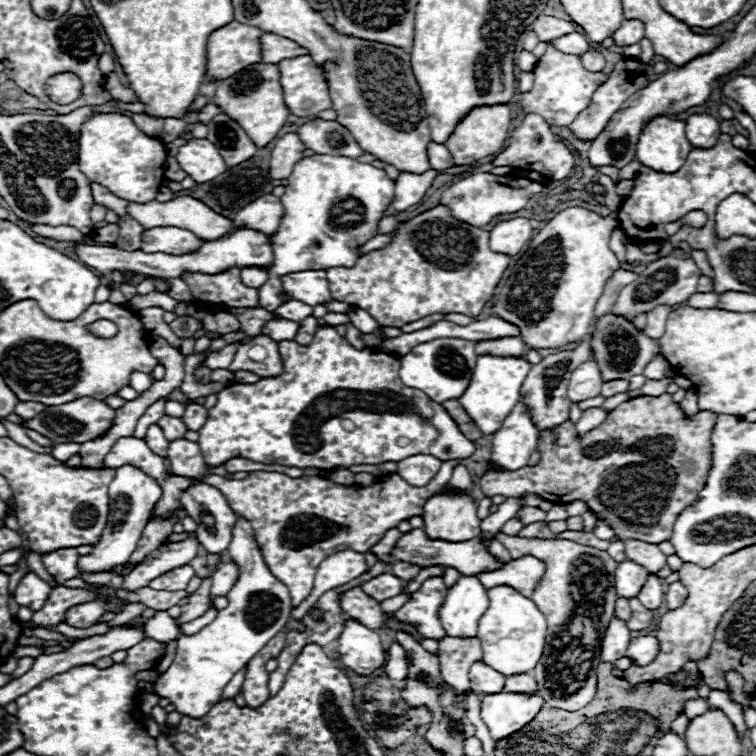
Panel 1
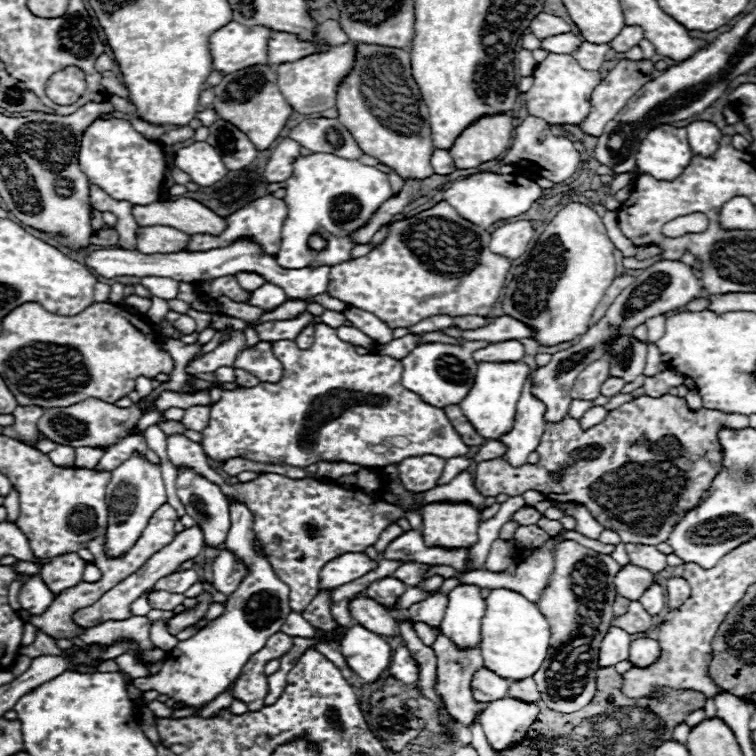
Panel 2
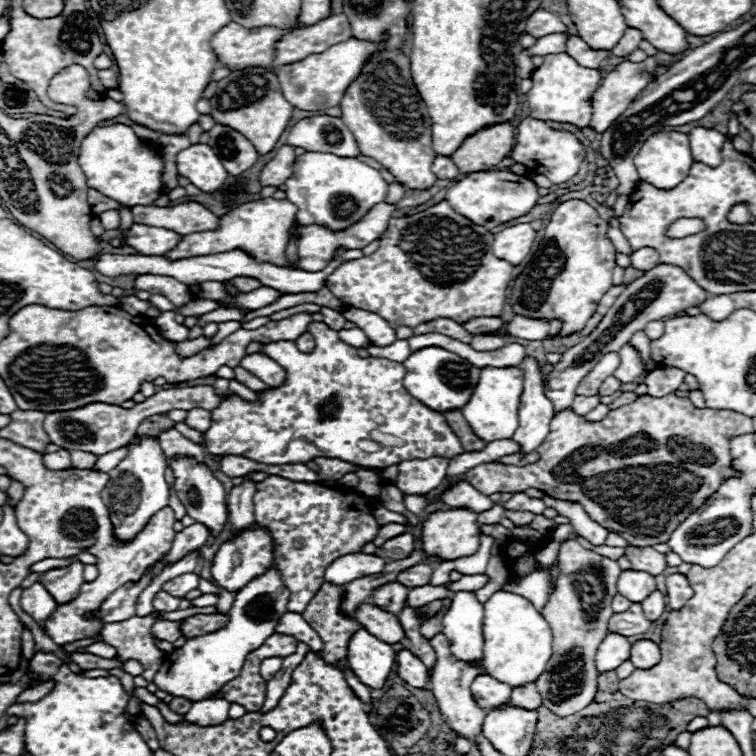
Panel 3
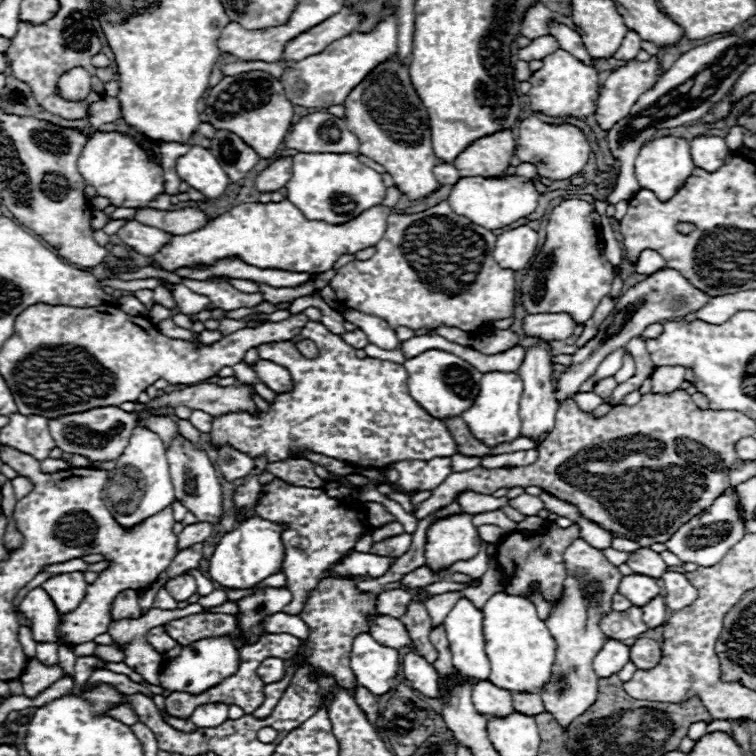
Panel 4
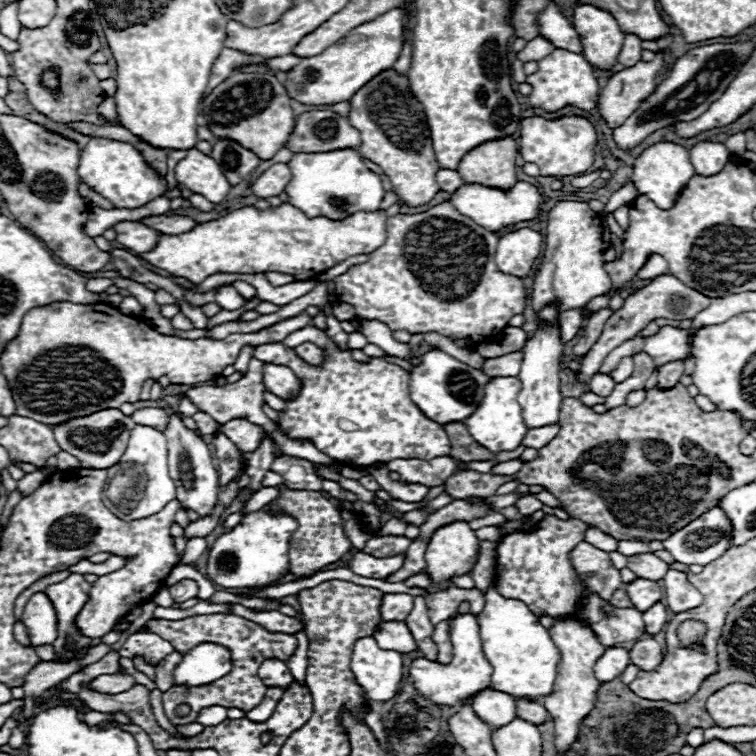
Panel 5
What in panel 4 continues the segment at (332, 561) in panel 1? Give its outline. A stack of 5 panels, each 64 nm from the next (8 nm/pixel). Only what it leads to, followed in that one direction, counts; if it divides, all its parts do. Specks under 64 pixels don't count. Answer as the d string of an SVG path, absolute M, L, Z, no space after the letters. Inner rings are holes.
M352 552L344 560L340 560L336 566L330 568L336 578L350 578L350 576L370 576L378 578L386 574L386 570L394 564L396 560L388 556L376 556L376 554L364 554L364 552Z

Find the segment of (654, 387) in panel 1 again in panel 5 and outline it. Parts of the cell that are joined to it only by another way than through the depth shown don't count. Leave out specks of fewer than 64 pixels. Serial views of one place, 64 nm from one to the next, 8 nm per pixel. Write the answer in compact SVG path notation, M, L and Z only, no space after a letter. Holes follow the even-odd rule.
M670 362L666 366L660 366L660 372L658 372L658 388L666 390L666 388L672 388L680 382L680 376L684 374L684 362Z

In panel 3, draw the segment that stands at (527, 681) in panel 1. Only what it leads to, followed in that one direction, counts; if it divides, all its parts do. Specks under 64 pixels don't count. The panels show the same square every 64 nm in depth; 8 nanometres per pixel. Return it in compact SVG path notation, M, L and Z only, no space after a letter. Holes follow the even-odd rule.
M526 684L526 688L512 688L510 702L514 706L522 706L526 710L536 710L542 704L542 698L534 684Z

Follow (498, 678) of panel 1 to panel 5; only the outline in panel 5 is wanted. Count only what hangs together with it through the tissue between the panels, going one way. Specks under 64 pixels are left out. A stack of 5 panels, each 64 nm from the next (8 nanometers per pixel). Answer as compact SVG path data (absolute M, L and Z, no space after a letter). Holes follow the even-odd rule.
M492 688L478 692L472 700L472 708L484 722L490 724L490 728L500 728L502 724L508 724L508 720L516 718L514 698L504 696L504 692L494 692Z

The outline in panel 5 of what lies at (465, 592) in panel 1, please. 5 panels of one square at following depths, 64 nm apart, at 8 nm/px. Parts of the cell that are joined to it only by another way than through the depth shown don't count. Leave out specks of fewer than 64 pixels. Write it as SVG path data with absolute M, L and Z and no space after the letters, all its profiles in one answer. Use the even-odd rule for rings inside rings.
M452 614L448 618L450 622L450 640L454 646L454 656L452 662L447 665L430 661L426 658L414 659L408 666L408 676L412 686L428 698L432 704L460 704L466 698L472 698L476 692L490 688L490 674L492 666L488 664L484 652L482 652L482 640L480 640L480 626L474 614ZM424 678L424 680L422 680Z

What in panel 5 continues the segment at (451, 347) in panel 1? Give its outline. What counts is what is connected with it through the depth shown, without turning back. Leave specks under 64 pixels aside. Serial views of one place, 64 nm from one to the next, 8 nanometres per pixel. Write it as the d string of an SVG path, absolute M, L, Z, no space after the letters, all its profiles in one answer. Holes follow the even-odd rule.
M442 350L426 352L418 366L412 366L408 360L398 360L398 358L388 358L388 360L396 362L398 366L410 372L410 398L430 420L438 424L466 420L484 398L484 386L488 382L488 376Z

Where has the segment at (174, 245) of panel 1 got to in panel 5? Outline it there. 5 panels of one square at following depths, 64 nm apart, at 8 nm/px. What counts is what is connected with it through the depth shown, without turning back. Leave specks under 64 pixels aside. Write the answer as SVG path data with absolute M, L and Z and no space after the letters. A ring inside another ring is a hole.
M120 222L114 228L116 228L116 242L136 254L154 250L158 244L158 238L162 236L162 232L148 228L140 222Z

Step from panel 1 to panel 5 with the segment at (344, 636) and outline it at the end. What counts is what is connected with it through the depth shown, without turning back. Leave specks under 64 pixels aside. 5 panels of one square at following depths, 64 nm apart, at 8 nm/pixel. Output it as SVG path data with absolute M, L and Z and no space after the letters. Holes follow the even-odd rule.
M366 636L354 644L350 668L368 698L384 702L398 692L402 680L402 654L384 650L372 636Z

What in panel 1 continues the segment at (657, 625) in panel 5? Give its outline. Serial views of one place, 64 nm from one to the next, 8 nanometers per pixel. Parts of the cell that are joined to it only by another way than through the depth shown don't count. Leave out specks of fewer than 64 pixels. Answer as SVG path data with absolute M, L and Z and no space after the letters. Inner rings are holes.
M656 574L648 576L648 580L644 582L644 588L638 594L638 600L650 610L662 606L662 602L664 602L664 586L662 586L662 580Z

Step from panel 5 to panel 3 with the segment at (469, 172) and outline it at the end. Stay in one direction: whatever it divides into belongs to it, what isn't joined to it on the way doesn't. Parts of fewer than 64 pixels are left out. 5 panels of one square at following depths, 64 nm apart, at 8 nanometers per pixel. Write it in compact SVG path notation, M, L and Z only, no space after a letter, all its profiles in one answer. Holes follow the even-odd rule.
M510 122L496 124L468 136L468 140L464 140L464 144L460 144L460 148L452 154L452 160L460 172L480 172L506 158L512 146L514 126Z

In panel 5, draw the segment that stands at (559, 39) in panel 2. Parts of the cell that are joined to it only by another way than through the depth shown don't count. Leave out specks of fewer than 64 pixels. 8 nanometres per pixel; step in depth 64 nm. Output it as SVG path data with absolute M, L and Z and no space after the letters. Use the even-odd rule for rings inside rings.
M538 36L538 38L530 40L530 42L526 44L526 48L520 50L516 56L518 56L518 60L522 60L522 62L532 62L532 60L540 60L540 58L548 56L548 54L554 52L554 50L556 50L556 48L552 46L550 40L542 40L542 38Z

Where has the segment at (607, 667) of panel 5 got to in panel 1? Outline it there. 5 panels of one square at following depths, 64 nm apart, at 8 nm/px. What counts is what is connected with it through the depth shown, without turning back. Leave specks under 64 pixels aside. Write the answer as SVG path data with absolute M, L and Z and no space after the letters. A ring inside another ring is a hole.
M612 618L608 624L608 630L604 634L602 640L602 652L600 652L600 660L602 662L614 662L622 656L626 656L626 648L630 644L630 630L626 626L624 620L620 618Z

